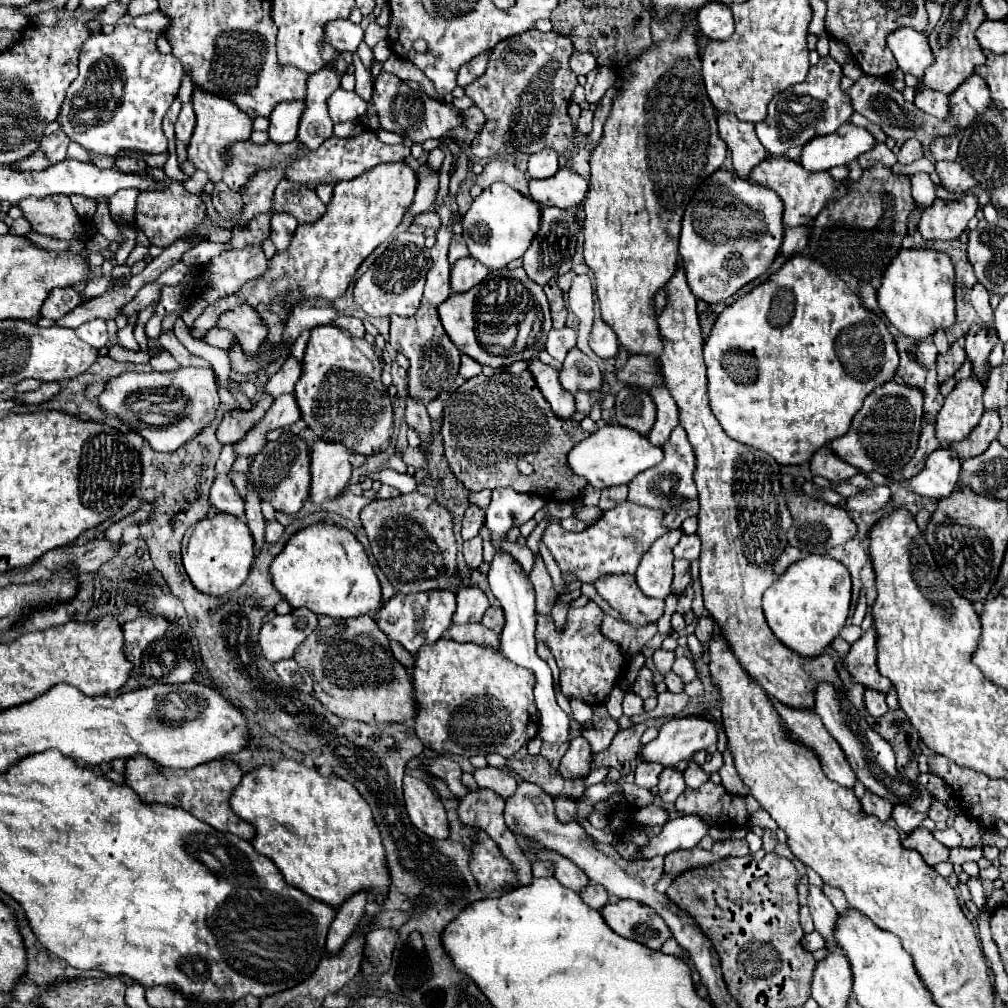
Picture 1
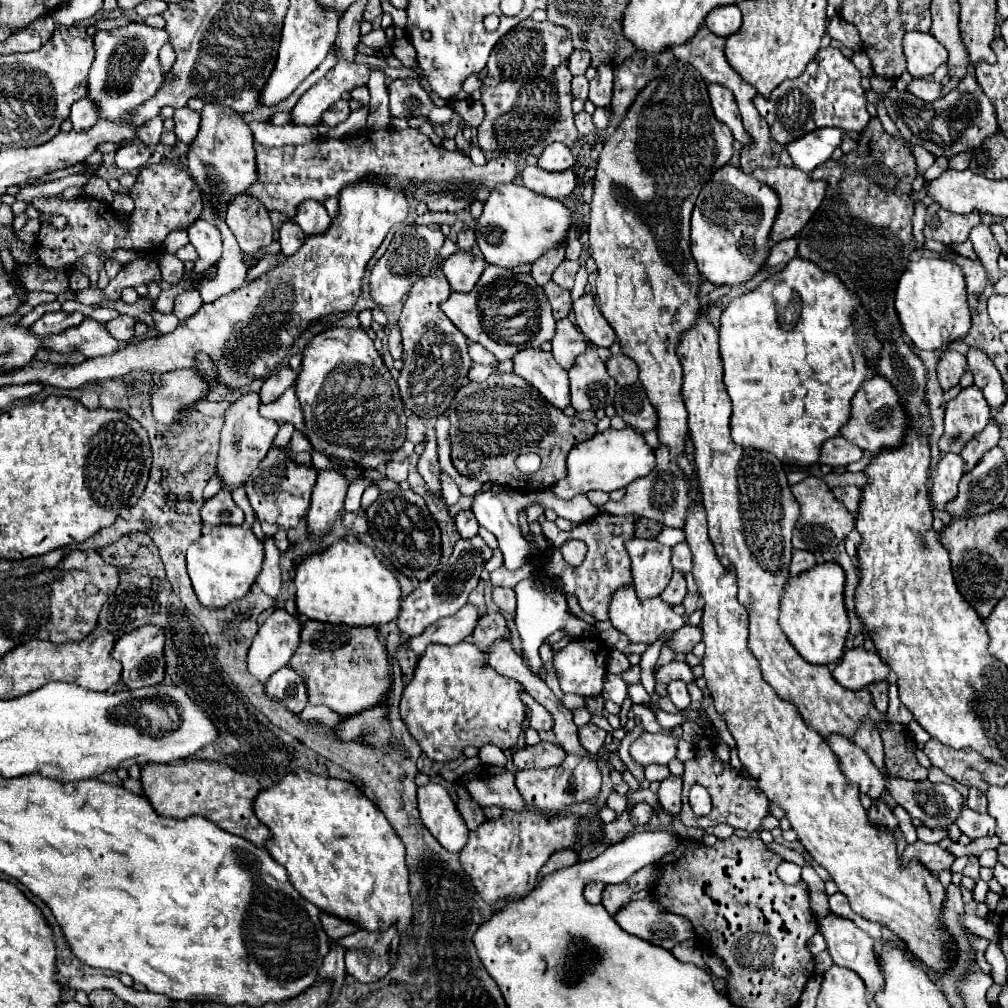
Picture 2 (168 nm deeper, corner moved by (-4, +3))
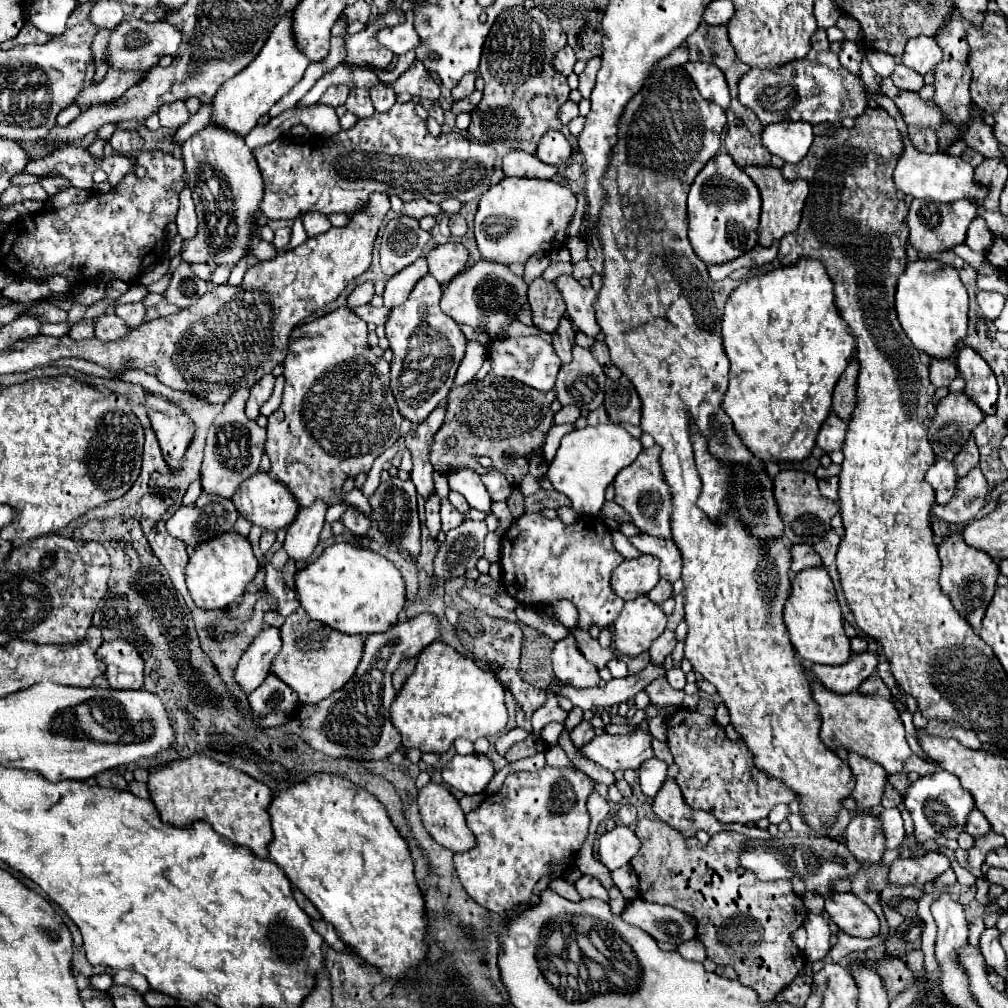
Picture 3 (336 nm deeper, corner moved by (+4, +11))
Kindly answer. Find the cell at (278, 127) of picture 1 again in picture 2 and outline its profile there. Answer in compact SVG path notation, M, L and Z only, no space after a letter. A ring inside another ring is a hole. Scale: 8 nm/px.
M338 61L312 89L308 89L298 105L292 109L292 123L296 125L318 125L322 113L332 107L342 93L350 93L356 87L368 85L370 71L376 67L358 65L356 61Z

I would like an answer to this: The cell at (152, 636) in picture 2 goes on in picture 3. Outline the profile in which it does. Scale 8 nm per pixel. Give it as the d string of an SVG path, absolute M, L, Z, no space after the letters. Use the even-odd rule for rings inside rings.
M104 641L96 657L106 663L106 679L114 689L140 689L144 683L144 659L130 641Z

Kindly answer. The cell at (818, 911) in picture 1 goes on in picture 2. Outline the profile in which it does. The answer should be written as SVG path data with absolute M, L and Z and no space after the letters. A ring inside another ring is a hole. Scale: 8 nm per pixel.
M830 913L830 915L824 917L824 919L820 919L818 927L820 927L820 933L824 935L824 939L826 939L826 943L828 943L828 951L830 951L830 955L832 955L834 963L836 963L838 967L846 967L846 969L856 971L856 973L862 977L866 989L868 989L872 995L878 993L878 991L884 987L884 975L882 975L882 969L880 969L878 953L876 953L876 947L874 947L874 945L876 945L874 939L868 937L864 931L856 929L856 925L852 925L852 921L844 921L842 917L836 917L834 913Z

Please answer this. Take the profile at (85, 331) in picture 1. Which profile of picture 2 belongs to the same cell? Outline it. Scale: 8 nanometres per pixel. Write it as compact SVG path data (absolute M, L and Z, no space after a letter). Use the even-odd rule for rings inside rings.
M120 315L118 319L106 323L108 331L112 331L112 337L116 337L118 341L126 341L126 343L134 337L134 325L136 325L136 319L130 315Z

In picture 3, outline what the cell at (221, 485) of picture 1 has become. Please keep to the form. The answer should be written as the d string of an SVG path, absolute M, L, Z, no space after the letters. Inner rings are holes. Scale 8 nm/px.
M202 493L196 503L180 507L166 523L172 537L182 539L188 547L196 547L224 531L232 531L236 523L236 507L230 499Z

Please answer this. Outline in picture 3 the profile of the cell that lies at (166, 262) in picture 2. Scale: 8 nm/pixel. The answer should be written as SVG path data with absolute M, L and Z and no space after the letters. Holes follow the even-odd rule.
M204 127L182 143L182 159L186 167L186 183L198 213L200 233L192 241L182 243L180 259L188 263L216 261L218 265L236 265L250 249L250 219L256 219L258 205L264 197L264 181L256 159L244 137L228 133L228 129Z

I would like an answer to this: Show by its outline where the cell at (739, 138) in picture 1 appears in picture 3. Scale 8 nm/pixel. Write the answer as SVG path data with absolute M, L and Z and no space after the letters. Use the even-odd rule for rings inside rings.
M686 63L684 69L690 73L690 77L694 79L698 91L702 93L702 97L706 101L718 103L722 109L728 109L730 105L730 93L728 93L728 85L724 79L724 73L720 69L716 69L716 65L712 63Z

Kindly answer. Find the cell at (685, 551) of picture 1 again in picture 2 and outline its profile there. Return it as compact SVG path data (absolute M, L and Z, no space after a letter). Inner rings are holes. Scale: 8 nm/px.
M686 541L672 547L672 563L674 563L674 569L678 569L682 573L692 571L692 553L690 553Z

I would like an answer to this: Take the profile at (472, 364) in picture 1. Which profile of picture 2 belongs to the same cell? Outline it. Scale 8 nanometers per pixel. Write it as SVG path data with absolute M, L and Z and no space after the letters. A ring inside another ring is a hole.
M470 343L470 357L474 363L482 363L482 365L492 365L496 361L496 357L480 343Z

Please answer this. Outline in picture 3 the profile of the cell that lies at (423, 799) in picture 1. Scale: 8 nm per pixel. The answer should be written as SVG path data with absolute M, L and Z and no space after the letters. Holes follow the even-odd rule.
M432 781L422 787L418 791L418 809L426 831L442 847L458 853L476 845L458 799L446 787Z

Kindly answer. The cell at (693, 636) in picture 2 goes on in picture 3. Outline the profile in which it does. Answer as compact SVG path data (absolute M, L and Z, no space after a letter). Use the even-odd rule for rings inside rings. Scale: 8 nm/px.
M664 631L658 639L654 639L654 643L652 643L652 647L650 647L650 659L656 663L664 663L664 659L672 653L672 649L674 649L674 645L676 645L676 635L672 633L672 631Z

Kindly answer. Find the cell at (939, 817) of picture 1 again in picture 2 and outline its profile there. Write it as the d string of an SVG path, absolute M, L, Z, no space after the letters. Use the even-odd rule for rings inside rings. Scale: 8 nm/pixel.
M964 809L964 813L960 815L960 821L956 821L956 825L970 839L994 835L994 827L996 827L992 817L988 817L986 813L974 813L972 809Z

